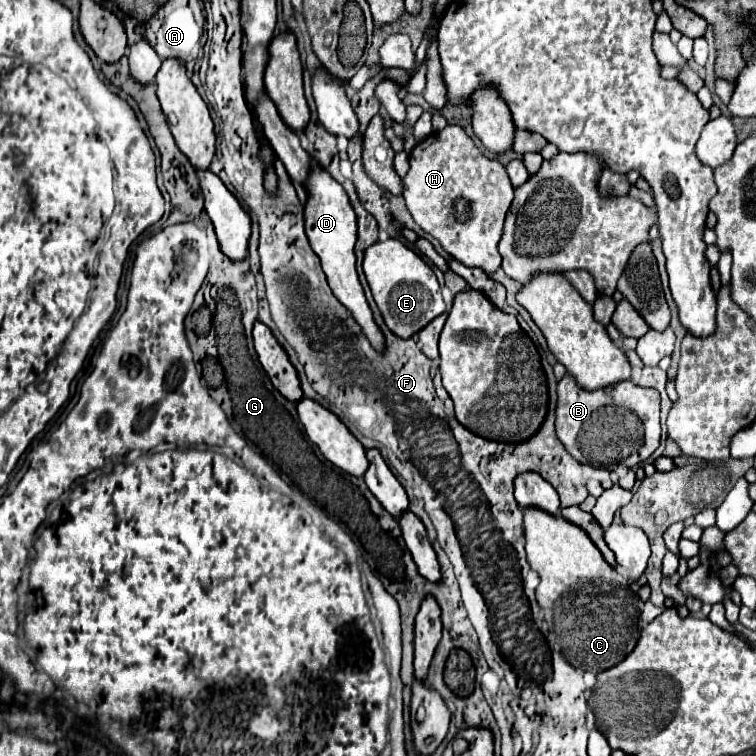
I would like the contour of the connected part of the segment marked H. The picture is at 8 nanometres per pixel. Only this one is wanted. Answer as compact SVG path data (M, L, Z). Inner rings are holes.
M446 125L440 133L434 133L416 145L410 153L410 171L402 179L402 183L402 197L406 199L406 207L412 213L414 221L428 235L440 241L446 253L450 253L462 265L480 267L486 273L494 273L500 267L500 253L496 247L502 235L506 211L514 197L514 187L506 175L504 165L500 165L496 159L484 157L460 125Z

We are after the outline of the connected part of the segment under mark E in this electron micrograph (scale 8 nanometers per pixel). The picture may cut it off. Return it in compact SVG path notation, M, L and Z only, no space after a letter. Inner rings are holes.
M398 239L378 241L364 251L364 275L372 289L374 301L390 327L402 339L412 337L422 327L426 327L434 317L446 311L446 305L440 295L440 285L434 271L424 263L424 259L408 249Z

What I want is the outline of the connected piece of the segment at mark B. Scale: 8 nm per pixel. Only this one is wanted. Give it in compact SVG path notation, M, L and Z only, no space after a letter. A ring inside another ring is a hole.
M564 375L562 381L558 383L558 403L556 403L556 435L558 439L564 443L566 451L574 457L580 459L580 463L588 463L592 467L604 467L604 469L612 469L618 465L624 467L636 467L642 461L646 461L660 445L660 393L656 389L644 389L634 385L632 381L624 381L618 383L614 387L606 387L606 389L598 389L598 391L584 391L576 385L576 381L570 375ZM626 413L636 413L640 423L628 423L630 427L622 427ZM602 427L606 429L620 429L610 443L600 443L596 437L596 431L600 431Z

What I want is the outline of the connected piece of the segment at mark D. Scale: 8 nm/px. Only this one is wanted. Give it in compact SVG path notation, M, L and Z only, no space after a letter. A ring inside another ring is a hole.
M312 165L312 171L310 171L310 177L306 181L306 191L310 193L308 195L308 201L306 201L306 209L304 209L304 215L306 215L306 235L308 235L308 241L314 249L314 253L320 257L322 261L322 269L324 273L328 275L328 285L332 289L332 293L338 297L338 301L348 309L352 311L352 317L356 319L356 323L362 327L364 335L368 337L368 341L372 343L372 347L376 351L382 351L386 345L384 345L384 333L380 331L380 327L376 325L374 317L372 317L372 309L366 301L366 295L364 295L364 289L360 285L360 279L358 279L358 273L356 273L356 255L354 255L354 245L356 245L356 229L358 229L358 223L356 223L356 213L348 201L348 195L346 191L342 189L342 185L338 181L334 181L324 169L320 169L318 165Z

